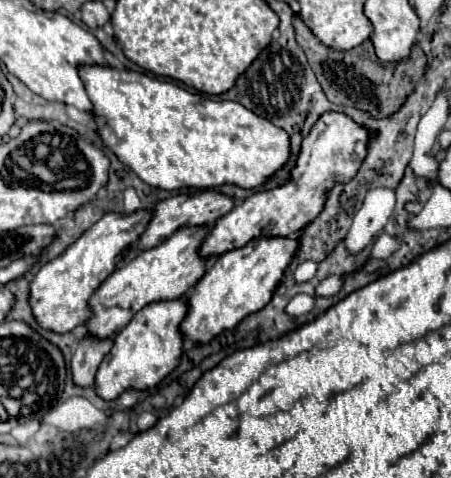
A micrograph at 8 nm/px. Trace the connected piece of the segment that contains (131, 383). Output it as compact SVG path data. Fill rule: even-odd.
M167 300L153 302L139 310L133 320L113 338L113 348L101 362L95 378L95 392L103 400L117 400L127 390L151 390L155 388L167 374L171 374L181 358L183 338L179 332L179 324L187 314L187 306L183 300Z

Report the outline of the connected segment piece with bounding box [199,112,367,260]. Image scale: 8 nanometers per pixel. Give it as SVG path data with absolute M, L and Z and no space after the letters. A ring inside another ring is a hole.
M325 112L301 144L297 166L291 172L293 180L281 188L255 192L253 196L239 202L229 214L225 214L215 222L199 254L205 260L211 260L235 248L247 246L255 236L289 238L295 232L303 230L323 210L327 190L337 182L351 180L357 174L365 154L367 154L367 130L357 126L345 114Z

